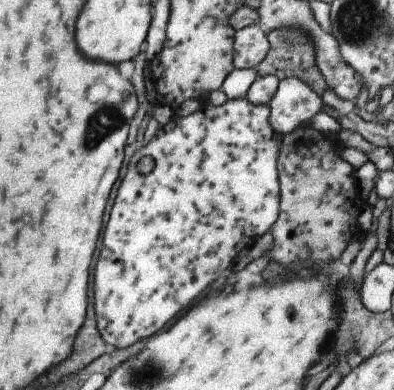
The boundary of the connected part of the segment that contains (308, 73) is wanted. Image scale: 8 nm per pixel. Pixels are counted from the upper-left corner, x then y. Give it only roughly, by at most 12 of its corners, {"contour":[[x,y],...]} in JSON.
{"contour":[[295,28],[266,35],[257,76],[294,77],[318,96],[327,84],[309,35]]}

